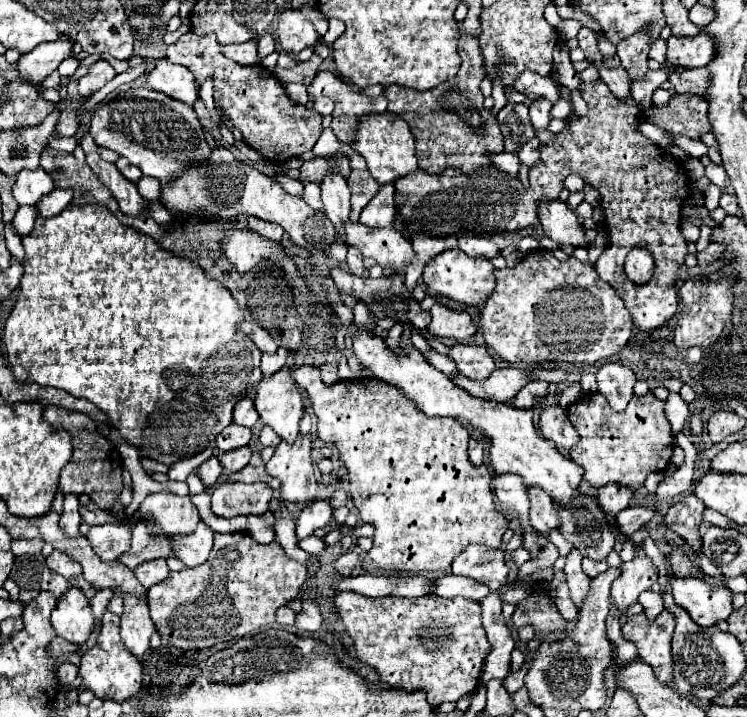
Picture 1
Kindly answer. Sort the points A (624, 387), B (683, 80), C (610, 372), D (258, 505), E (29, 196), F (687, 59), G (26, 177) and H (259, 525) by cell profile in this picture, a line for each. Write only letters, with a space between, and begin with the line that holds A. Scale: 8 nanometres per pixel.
A C
B
D
E G
F
H

